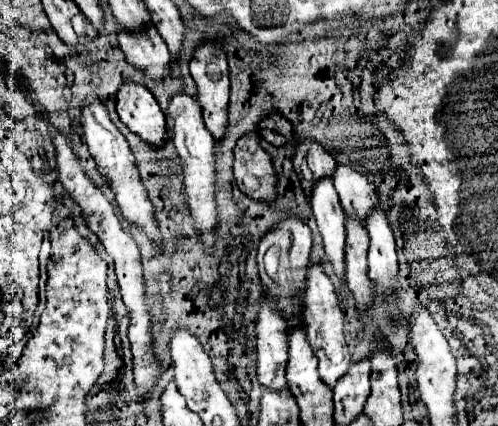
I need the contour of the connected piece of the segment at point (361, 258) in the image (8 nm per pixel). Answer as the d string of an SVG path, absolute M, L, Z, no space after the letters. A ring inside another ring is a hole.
M353 216L345 218L345 230L347 230L347 242L345 242L347 284L357 300L357 306L365 308L373 300L373 290L371 290L371 282L367 276L369 236L367 236L367 230L361 224L361 220L353 218Z

